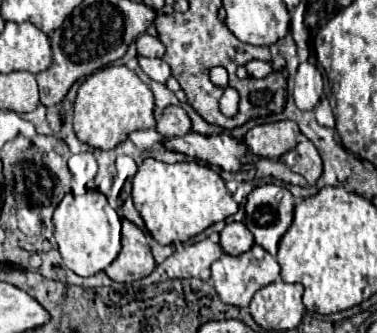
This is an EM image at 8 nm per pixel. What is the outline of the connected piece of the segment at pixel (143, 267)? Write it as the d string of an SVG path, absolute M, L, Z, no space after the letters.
M122 221L122 253L114 259L114 265L106 267L106 275L112 281L128 283L138 281L154 271L156 263L150 253L150 245L144 237L144 233L132 223Z

